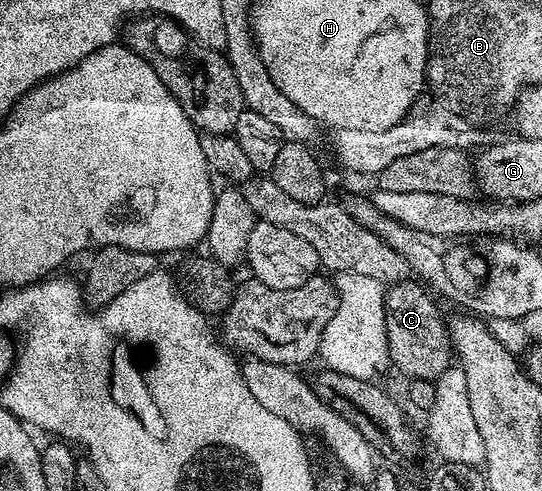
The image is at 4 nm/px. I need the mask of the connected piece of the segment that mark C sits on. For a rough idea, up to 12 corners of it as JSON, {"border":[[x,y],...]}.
{"border":[[421,281],[386,292],[390,366],[433,382],[450,327]]}

